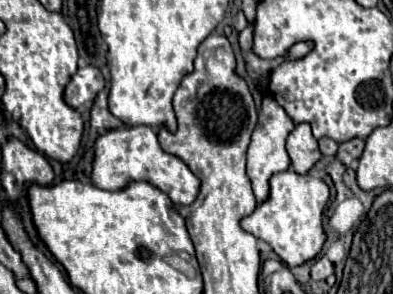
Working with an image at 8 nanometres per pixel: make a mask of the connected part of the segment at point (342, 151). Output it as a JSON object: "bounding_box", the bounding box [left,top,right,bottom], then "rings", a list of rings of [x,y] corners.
{"bounding_box":[338,138,364,166],"rings":[[[352,138],[348,142],[342,142],[338,148],[338,160],[344,166],[350,166],[354,160],[358,160],[364,152],[364,140],[362,138]]]}

